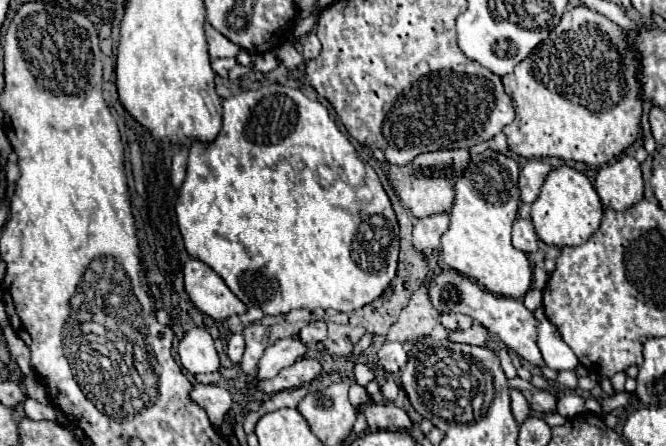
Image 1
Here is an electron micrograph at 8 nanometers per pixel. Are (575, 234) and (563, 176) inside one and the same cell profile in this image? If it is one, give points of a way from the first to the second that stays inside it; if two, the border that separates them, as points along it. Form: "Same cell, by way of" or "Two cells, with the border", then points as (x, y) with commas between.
Same cell, by way of (572, 217), (552, 183)

